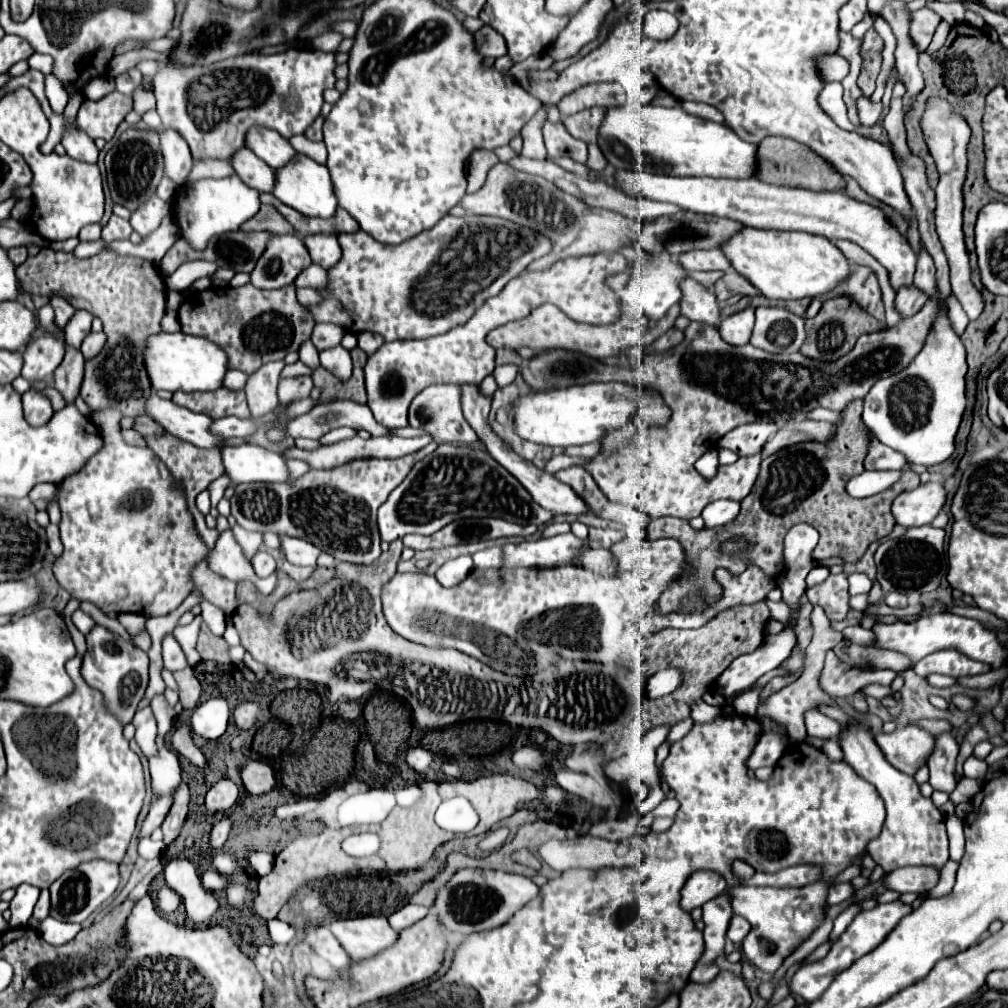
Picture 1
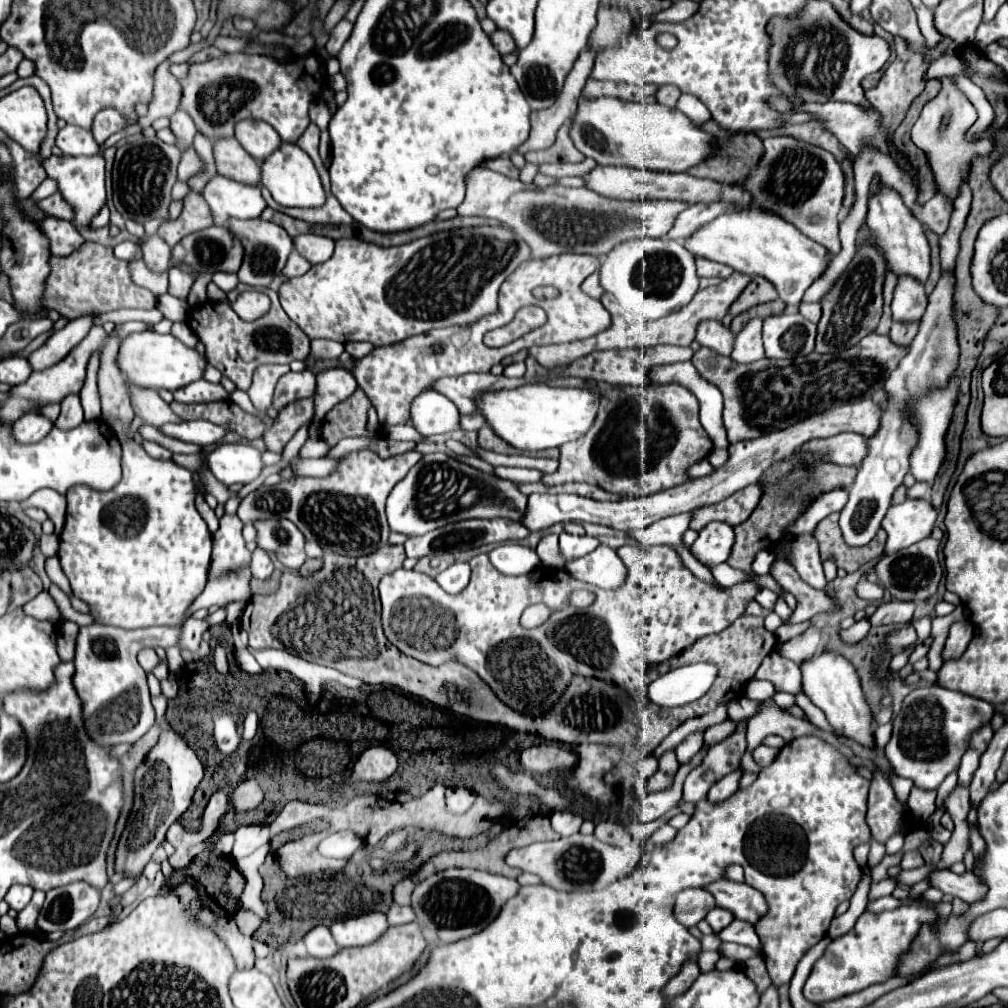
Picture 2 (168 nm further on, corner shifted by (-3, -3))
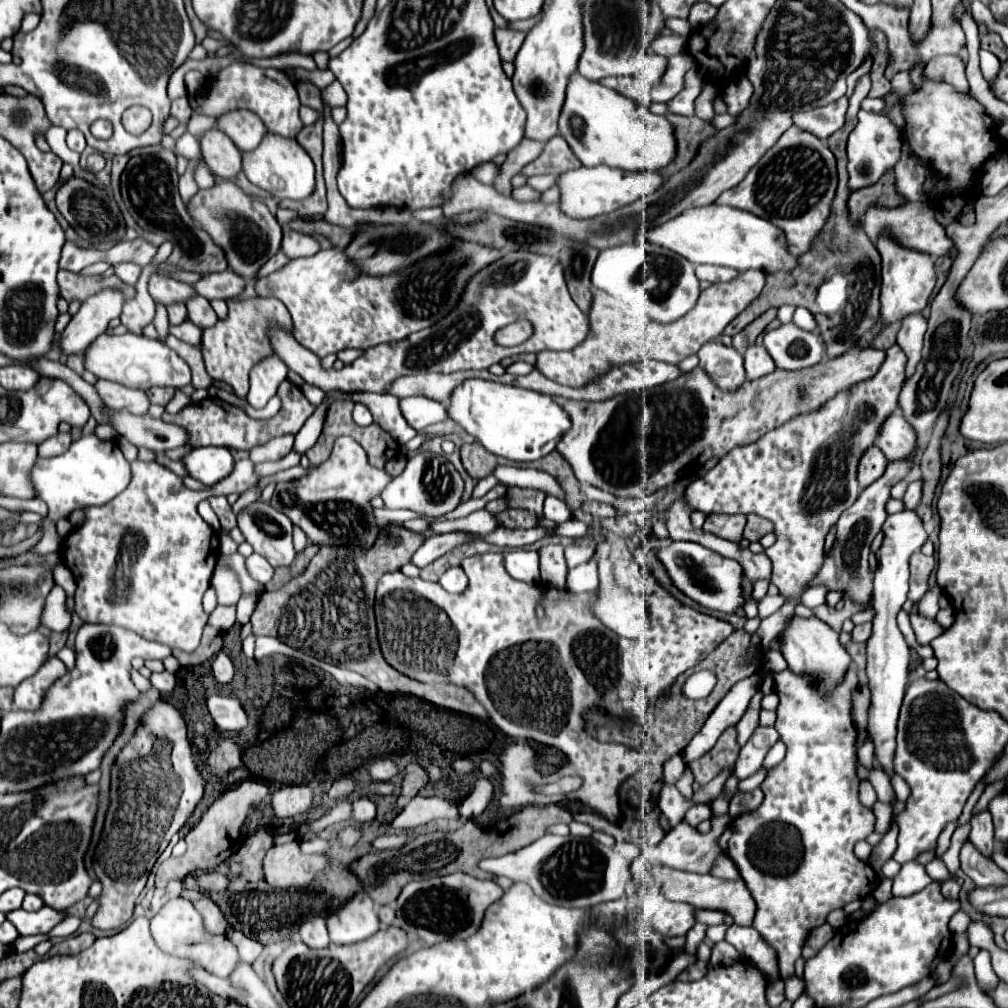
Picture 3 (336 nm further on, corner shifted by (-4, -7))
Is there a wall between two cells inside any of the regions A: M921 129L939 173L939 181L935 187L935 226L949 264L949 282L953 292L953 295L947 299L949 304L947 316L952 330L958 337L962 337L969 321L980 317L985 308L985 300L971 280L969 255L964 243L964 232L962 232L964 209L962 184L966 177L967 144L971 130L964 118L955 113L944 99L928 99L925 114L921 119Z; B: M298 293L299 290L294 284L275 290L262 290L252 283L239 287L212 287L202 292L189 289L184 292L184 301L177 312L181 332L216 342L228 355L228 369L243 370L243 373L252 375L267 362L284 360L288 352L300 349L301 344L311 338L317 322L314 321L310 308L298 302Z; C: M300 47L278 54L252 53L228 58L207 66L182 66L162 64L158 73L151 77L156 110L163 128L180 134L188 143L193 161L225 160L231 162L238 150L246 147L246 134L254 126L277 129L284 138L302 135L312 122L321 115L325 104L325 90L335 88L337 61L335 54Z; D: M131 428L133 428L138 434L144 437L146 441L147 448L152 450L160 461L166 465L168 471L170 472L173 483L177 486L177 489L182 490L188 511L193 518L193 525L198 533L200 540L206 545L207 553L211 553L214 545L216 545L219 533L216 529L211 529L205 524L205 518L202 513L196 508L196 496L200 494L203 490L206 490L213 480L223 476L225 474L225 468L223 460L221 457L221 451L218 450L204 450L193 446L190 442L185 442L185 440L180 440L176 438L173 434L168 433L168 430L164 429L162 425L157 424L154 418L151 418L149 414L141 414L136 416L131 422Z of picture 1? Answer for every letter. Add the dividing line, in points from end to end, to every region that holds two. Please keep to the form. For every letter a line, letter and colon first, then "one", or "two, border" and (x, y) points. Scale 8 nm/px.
A: two, border (952, 295), (956, 298), (969, 320)
B: one
C: one
D: one

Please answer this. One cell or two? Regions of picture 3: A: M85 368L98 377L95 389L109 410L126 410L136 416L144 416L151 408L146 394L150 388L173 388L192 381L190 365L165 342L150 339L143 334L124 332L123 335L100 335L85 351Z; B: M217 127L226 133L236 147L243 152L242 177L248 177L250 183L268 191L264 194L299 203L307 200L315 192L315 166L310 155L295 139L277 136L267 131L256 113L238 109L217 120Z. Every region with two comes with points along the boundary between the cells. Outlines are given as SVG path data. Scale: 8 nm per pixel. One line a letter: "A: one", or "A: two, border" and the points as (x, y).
A: two, border (98, 380), (100, 378), (112, 380), (129, 388), (139, 388), (145, 391)
B: two, border (268, 131), (263, 136), (262, 141), (252, 150), (243, 153)

